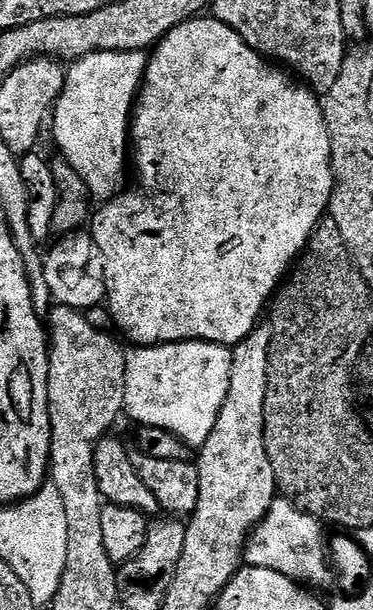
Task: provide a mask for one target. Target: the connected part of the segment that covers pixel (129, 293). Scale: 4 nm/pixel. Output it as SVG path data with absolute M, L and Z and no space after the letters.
M213 16L188 19L172 28L172 32L153 47L146 65L146 81L142 84L132 118L132 142L138 145L138 187L127 189L99 205L92 218L92 233L106 261L108 305L115 327L126 333L127 343L130 341L135 347L162 346L166 342L214 342L218 346L237 346L260 325L261 318L258 317L261 314L263 317L288 271L305 251L315 228L327 217L336 179L323 103L309 85L297 86L289 73L281 74L277 69L281 70L257 54L237 31Z

